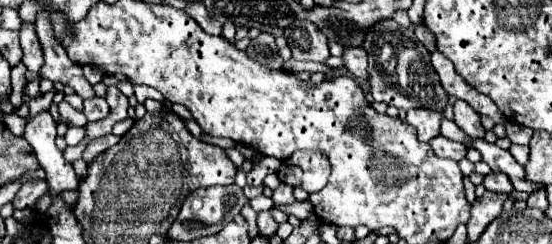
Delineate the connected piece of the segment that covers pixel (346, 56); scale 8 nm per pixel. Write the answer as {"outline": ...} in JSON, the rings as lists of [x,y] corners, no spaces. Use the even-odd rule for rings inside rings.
{"outline":[[[346,47],[342,53],[344,67],[360,81],[368,79],[368,65],[366,65],[366,53],[362,47]]]}

